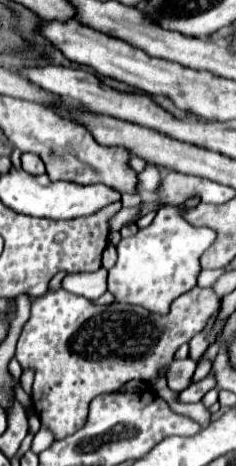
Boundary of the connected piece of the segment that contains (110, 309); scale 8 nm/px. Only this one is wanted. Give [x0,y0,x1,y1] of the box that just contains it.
[16,285,220,441]

